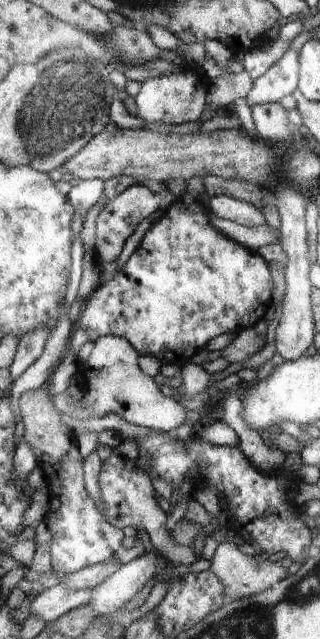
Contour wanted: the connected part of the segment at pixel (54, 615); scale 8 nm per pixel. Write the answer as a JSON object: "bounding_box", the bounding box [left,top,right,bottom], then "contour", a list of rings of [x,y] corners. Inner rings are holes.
{"bounding_box":[30,584,91,623],"contour":[[[61,584],[45,587],[39,595],[34,596],[30,608],[30,616],[47,623],[53,623],[63,614],[89,603],[91,589],[67,591]]]}

